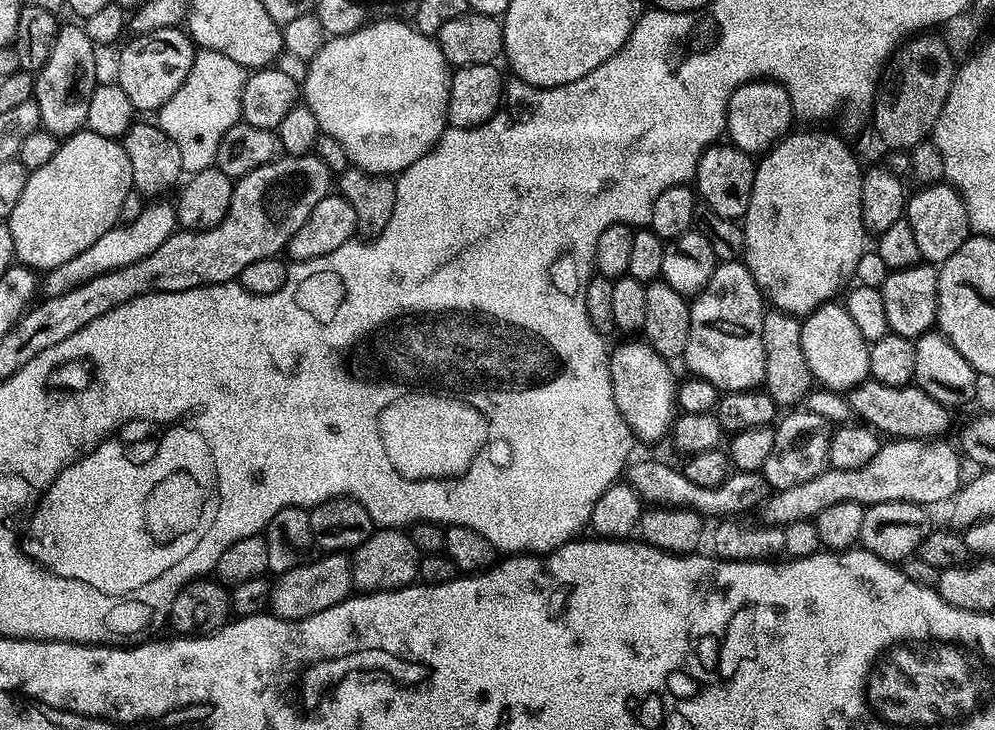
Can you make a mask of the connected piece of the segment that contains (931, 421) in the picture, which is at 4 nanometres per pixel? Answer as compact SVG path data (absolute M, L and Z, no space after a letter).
M871 378L848 390L846 399L851 413L873 431L891 439L931 440L943 437L948 428L949 409L915 384L892 386Z

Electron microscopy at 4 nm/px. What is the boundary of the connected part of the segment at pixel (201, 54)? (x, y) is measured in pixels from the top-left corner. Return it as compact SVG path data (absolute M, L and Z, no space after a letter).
M197 51L186 82L178 86L174 98L163 104L158 113L158 125L178 146L185 173L193 174L215 165L222 134L226 134L230 126L241 123L242 86L248 78L249 73L234 62L234 58L217 52Z

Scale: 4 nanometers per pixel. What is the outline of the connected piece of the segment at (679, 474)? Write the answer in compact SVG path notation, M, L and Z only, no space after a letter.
M644 460L641 464L636 462L629 463L626 469L627 483L633 484L638 490L640 499L652 506L667 506L670 508L690 508L694 510L699 516L705 518L736 518L741 514L739 512L746 512L750 508L759 509L763 505L766 497L769 495L770 489L765 483L763 475L760 472L737 472L733 471L724 481L716 486L698 486L695 482L690 482L686 478L683 470L678 468L671 468L668 464L663 464L660 460Z

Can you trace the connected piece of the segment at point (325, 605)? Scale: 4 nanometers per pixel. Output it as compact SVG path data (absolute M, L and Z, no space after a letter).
M329 552L318 556L275 577L270 601L271 611L275 615L283 620L310 618L314 614L322 614L322 610L330 610L330 606L338 606L338 602L353 595L351 559L343 552Z

